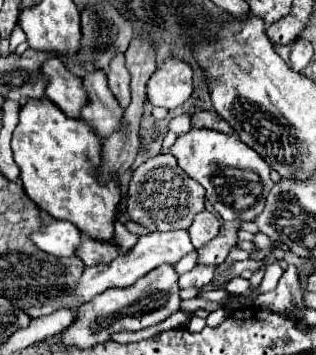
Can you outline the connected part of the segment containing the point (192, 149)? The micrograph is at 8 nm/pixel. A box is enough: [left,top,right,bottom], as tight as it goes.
[170,128,272,266]

